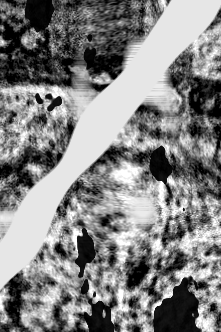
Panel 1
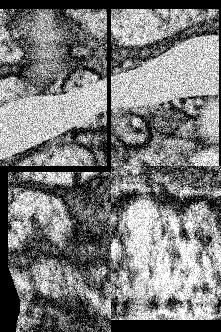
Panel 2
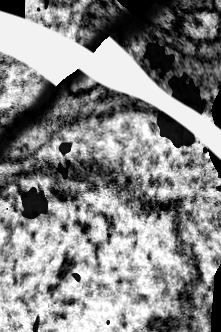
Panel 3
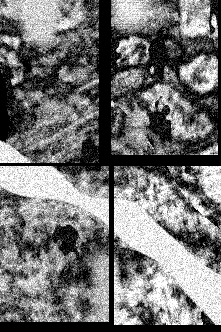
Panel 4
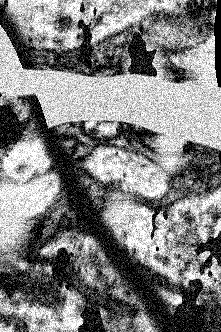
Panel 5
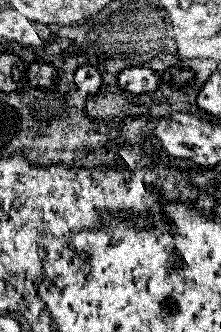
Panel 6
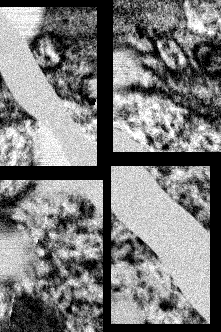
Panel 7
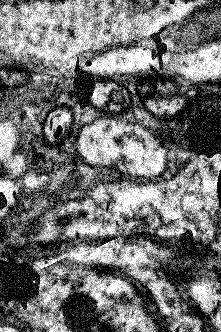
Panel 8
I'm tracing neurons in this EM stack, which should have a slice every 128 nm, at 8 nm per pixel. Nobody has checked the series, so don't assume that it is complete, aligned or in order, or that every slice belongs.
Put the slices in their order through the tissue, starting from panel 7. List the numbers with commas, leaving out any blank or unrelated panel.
7, 1, 3, 6, 4, 2, 5, 8

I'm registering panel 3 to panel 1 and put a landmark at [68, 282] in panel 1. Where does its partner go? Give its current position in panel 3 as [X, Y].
[153, 272]

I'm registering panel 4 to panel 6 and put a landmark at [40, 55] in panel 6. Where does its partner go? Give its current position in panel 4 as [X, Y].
[5, 21]

